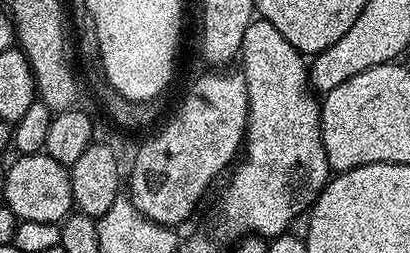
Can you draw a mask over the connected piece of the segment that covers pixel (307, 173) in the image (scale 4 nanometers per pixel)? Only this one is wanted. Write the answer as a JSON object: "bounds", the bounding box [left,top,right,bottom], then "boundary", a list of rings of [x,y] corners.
{"bounds":[219,17,332,237],"boundary":[[[258,17],[251,20],[249,29],[245,29],[245,37],[243,38],[239,55],[241,56],[241,60],[243,59],[241,70],[245,77],[245,85],[247,86],[247,133],[245,136],[245,155],[247,151],[247,160],[245,160],[243,164],[240,162],[238,166],[230,172],[230,175],[232,174],[231,180],[228,181],[227,188],[223,191],[223,200],[219,203],[219,211],[223,214],[223,227],[231,235],[239,235],[238,237],[274,237],[284,234],[284,232],[290,228],[287,226],[289,226],[302,211],[303,214],[310,212],[311,208],[315,206],[315,198],[323,192],[324,187],[326,187],[329,182],[329,176],[332,174],[331,167],[327,164],[327,158],[325,157],[321,103],[318,98],[316,100],[314,99],[316,96],[309,86],[309,67],[306,62],[303,64],[304,56],[293,44],[289,41],[285,41],[285,37],[281,37],[281,33],[277,33],[277,29],[273,29],[273,25],[269,25],[269,21]]]}

